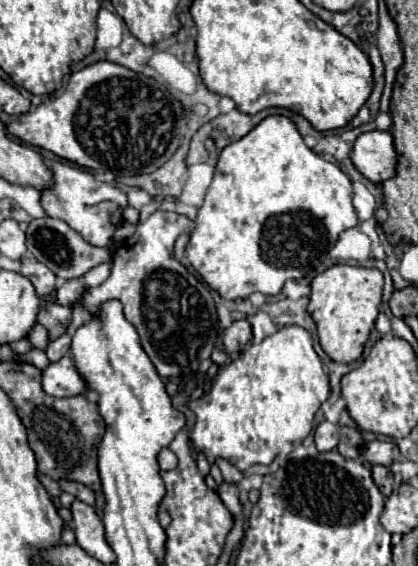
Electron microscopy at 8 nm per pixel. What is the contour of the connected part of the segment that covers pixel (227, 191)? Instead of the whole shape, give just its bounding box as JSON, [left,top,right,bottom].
[185,115,359,299]

